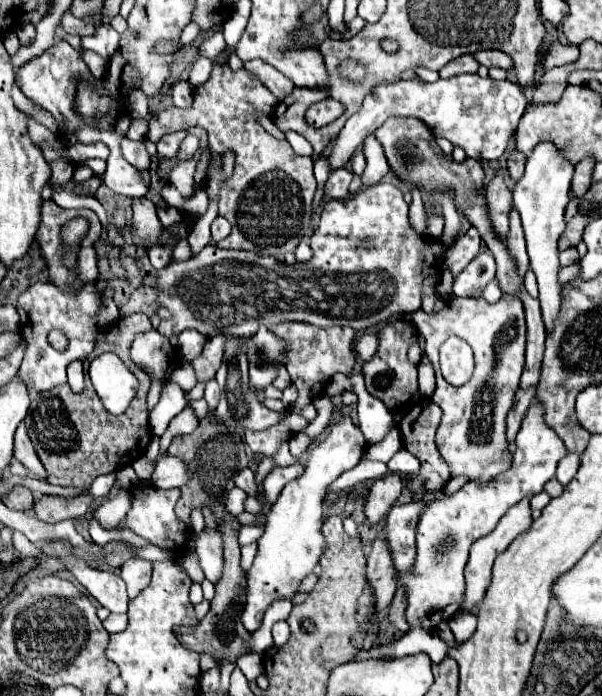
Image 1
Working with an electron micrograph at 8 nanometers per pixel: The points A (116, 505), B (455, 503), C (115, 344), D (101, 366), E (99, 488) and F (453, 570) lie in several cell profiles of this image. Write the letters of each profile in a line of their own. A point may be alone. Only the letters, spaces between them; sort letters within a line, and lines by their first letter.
A
B F
C
D
E

